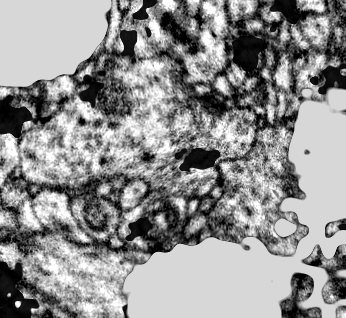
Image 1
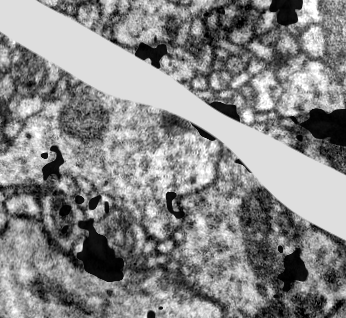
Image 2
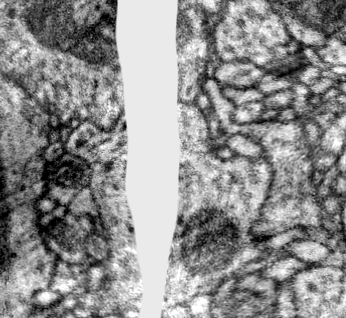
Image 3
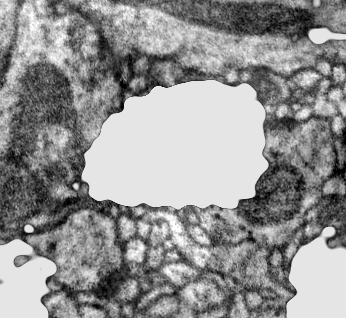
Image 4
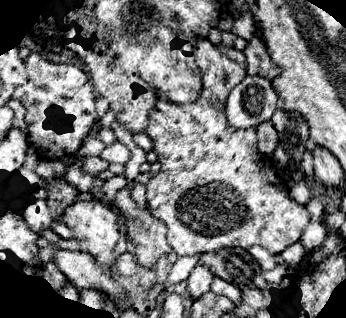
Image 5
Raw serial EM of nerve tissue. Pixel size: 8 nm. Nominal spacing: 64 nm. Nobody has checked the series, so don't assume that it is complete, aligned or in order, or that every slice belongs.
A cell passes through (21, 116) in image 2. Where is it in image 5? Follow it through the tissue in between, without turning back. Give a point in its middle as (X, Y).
(263, 257)

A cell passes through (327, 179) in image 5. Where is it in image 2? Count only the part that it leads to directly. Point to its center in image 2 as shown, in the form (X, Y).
(19, 203)

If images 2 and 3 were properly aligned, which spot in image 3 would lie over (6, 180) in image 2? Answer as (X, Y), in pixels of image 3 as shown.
(86, 301)

